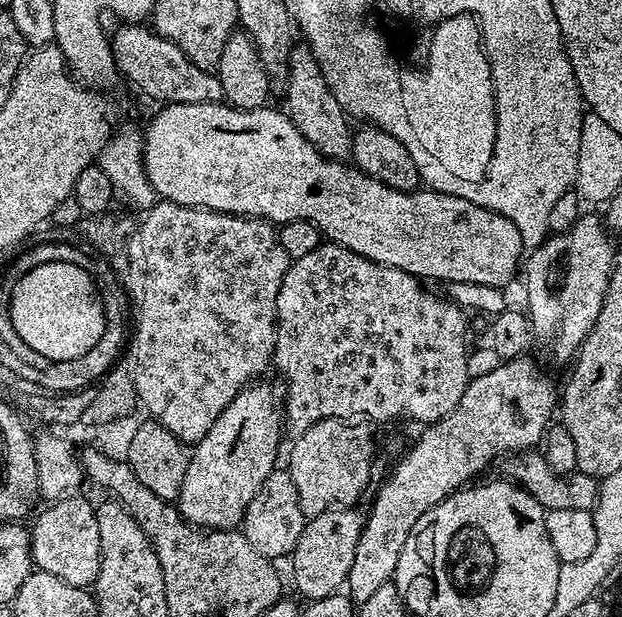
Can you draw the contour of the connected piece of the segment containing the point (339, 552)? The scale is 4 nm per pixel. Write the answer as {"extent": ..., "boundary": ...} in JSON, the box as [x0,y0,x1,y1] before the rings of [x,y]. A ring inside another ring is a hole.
{"extent":[288,506,366,601],"boundary":[[[357,506],[336,507],[319,515],[307,518],[306,526],[302,528],[288,562],[294,570],[294,587],[303,595],[303,600],[313,601],[329,595],[339,594],[347,586],[346,578],[352,569],[352,557],[356,557],[356,541],[366,528],[366,516]]]}

